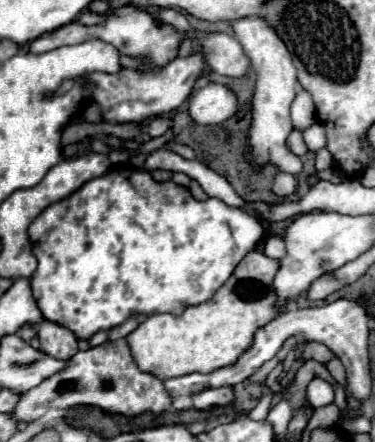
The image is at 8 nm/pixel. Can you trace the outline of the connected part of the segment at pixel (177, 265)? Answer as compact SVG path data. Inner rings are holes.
M116 164L112 166L106 174L92 178L90 182L86 182L82 188L78 188L74 194L70 194L68 198L48 206L28 228L28 236L30 236L30 244L32 244L32 254L38 258L38 268L30 278L32 284L32 292L36 298L36 304L42 312L42 316L54 324L60 324L68 330L74 332L74 336L78 340L88 340L92 334L100 332L100 330L110 330L114 326L120 326L122 322L126 322L130 316L150 316L150 314L182 314L188 306L198 306L208 302L216 290L230 278L230 274L234 272L234 268L238 266L238 262L256 248L256 244L264 238L264 228L260 224L260 220L244 210L238 208L230 208L226 206L222 200L218 198L208 198L204 202L196 200L190 190L186 186L180 186L172 180L168 182L156 182L148 172L138 170L130 164Z

